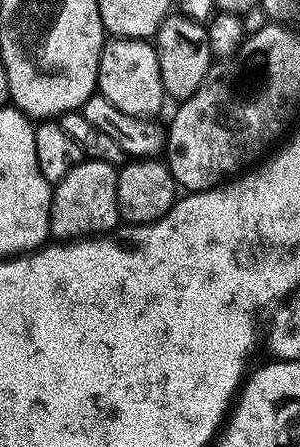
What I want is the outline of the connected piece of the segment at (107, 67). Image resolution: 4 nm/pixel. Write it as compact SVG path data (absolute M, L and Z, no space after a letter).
M108 37L103 43L101 60L99 61L98 93L113 108L125 112L129 116L151 118L165 103L163 85L161 84L161 68L157 60L157 52L150 41L141 38Z

